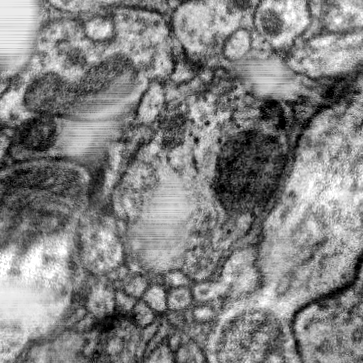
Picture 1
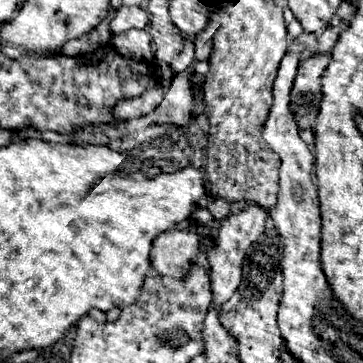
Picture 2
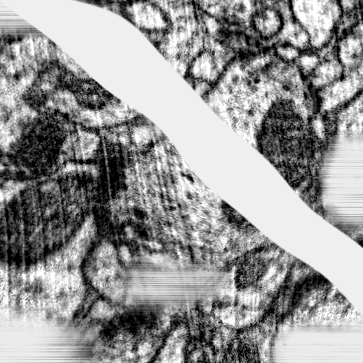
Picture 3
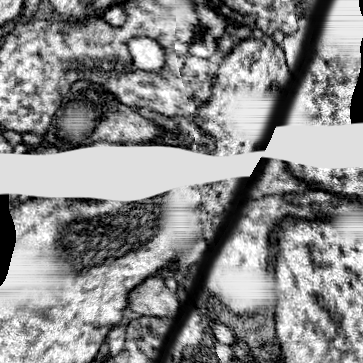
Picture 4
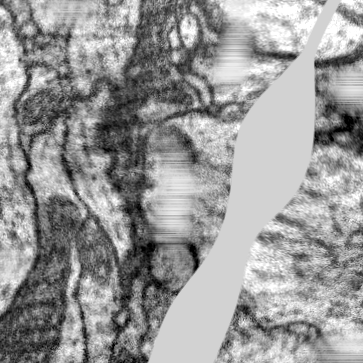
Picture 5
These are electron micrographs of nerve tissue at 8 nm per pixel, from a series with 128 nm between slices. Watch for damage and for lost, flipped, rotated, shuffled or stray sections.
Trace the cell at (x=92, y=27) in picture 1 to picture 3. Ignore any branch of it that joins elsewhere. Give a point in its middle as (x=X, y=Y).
(x=142, y=12)

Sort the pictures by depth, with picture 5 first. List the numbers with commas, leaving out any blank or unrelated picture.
5, 2, 4, 3, 1

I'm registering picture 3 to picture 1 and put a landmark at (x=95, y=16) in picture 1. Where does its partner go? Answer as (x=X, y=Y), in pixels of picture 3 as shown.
(x=121, y=0)

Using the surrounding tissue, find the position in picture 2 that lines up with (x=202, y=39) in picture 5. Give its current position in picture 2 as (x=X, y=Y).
(x=119, y=54)

